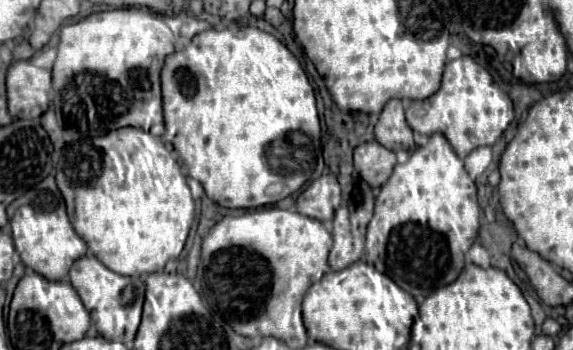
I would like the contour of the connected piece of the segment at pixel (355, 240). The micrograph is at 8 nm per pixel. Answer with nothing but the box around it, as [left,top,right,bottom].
[329,210,365,270]

